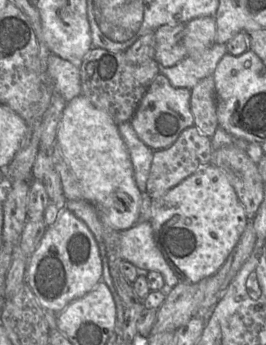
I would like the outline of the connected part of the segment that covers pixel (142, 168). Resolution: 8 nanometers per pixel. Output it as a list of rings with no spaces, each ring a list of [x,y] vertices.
[[[130,121],[118,124],[118,129],[130,155],[136,185],[144,194],[154,150],[139,139]]]

